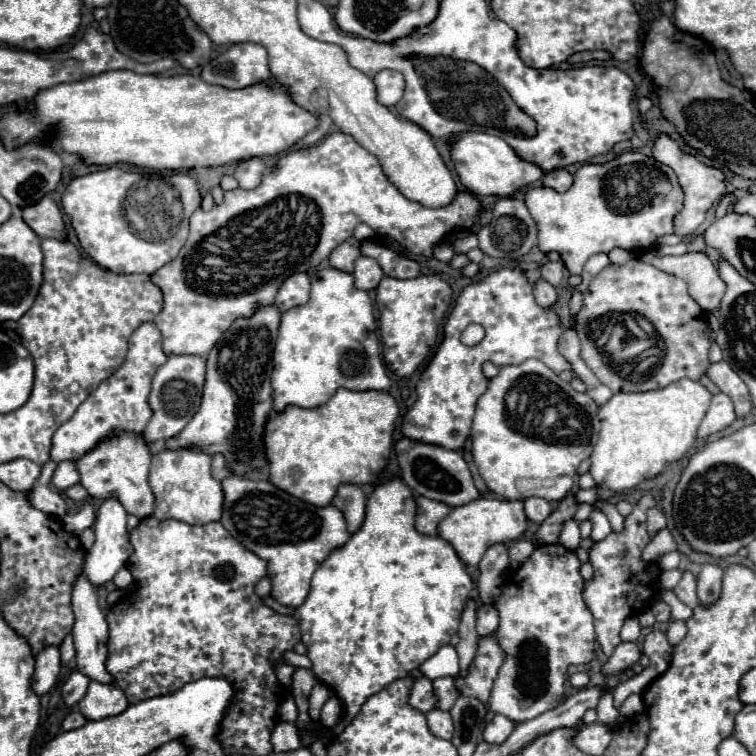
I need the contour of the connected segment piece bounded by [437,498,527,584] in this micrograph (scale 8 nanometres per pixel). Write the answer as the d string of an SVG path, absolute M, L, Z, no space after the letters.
M479 498L479 500L473 500L465 506L451 508L449 516L445 516L439 522L437 534L439 534L439 538L447 540L455 548L455 552L463 560L469 576L477 584L479 578L477 562L483 558L485 550L491 544L517 540L525 532L525 528L527 528L527 518L525 518L525 512L523 512L523 502L519 502L519 500L499 500L499 498Z

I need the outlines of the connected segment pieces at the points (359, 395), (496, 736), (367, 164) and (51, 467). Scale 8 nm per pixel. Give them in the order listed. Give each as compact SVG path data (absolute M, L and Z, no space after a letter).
M341 388L333 394L333 398L327 404L319 408L305 410L299 406L289 406L283 414L275 414L269 420L269 426L265 426L265 448L271 464L269 480L277 488L293 494L295 498L301 498L303 502L309 502L319 508L329 506L341 484L365 486L377 480L377 476L389 464L397 418L399 418L397 402L387 392L377 390L351 392L347 388Z
M497 714L497 716L485 726L483 738L485 738L485 742L489 742L489 744L501 744L501 742L507 740L507 736L513 732L513 728L515 728L515 724L513 724L509 718Z
M333 132L315 146L281 156L257 190L227 190L221 204L215 204L211 210L197 208L193 212L189 238L179 256L151 276L165 298L161 314L153 320L163 336L163 350L165 354L207 356L237 318L251 318L261 306L273 304L281 282L295 272L315 270L333 248L353 236L355 226L361 222L369 224L381 236L391 236L411 254L431 256L435 244L451 234L451 230L471 228L479 210L481 204L469 192L459 192L453 204L437 210L407 200L387 180L373 154L359 146L349 134Z
M49 460L47 464L43 464L43 472L41 472L41 482L37 482L37 486L33 486L33 490L29 492L29 500L33 502L33 506L37 506L41 512L55 516L55 518L63 518L67 514L67 504L61 492L51 488L51 478L53 472L57 468L57 462Z

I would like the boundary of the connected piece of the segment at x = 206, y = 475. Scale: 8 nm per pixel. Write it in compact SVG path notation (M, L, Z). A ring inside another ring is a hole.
M163 450L151 458L149 484L155 494L157 520L181 520L187 524L209 524L221 518L223 490L221 482L211 476L211 456L193 450Z

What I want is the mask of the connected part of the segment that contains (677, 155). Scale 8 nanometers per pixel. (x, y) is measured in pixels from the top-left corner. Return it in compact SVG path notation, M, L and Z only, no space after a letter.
M665 134L655 140L655 144L653 144L653 158L657 162L673 168L673 172L677 174L677 180L679 180L679 186L683 188L685 198L683 198L683 210L675 214L673 224L675 224L675 234L677 236L689 236L691 232L695 232L697 226L701 226L701 222L705 220L707 210L715 204L715 200L725 196L725 176L723 176L721 170L705 166L695 156L681 152L679 146Z

